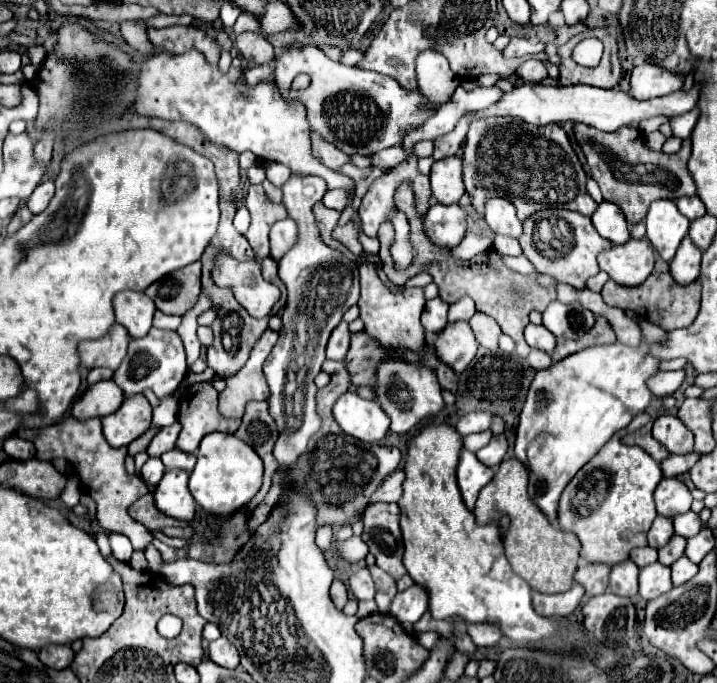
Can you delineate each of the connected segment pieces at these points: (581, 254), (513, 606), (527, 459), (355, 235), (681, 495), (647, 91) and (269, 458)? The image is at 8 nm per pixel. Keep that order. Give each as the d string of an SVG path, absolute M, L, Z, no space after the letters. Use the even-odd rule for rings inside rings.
M561 208L539 210L529 216L523 222L523 234L519 238L519 244L537 272L559 278L559 282L571 284L577 290L585 290L585 282L599 272L597 254L611 248L611 242L597 234L591 218Z
M447 424L423 428L409 446L405 462L407 478L403 482L403 496L399 500L401 530L405 544L403 562L407 562L405 564L407 574L415 580L415 584L425 588L425 592L429 594L429 612L437 620L461 618L467 624L495 624L501 630L503 638L507 638L515 646L525 646L537 640L559 636L561 620L539 616L531 606L529 584L511 572L511 566L503 556L503 542L499 528L495 524L477 526L473 512L467 510L455 478L461 448L463 448L461 436L457 434L455 428Z
M639 318L637 326L641 328L641 342L639 346L625 346L621 342L605 344L605 346L593 346L579 350L555 364L551 364L545 370L539 370L529 386L525 406L519 416L517 436L515 436L515 458L523 462L529 470L529 496L531 500L547 514L547 518L553 522L557 516L557 502L563 492L563 488L569 484L569 480L577 474L577 470L587 464L603 446L611 440L611 436L623 428L629 426L629 422L645 412L649 402L653 400L653 392L647 386L647 380L659 372L659 358L651 354L651 346L659 344L665 346L667 332L657 326L655 322L649 322L647 318Z
M349 220L345 226L339 226L333 230L333 238L339 240L341 244L345 244L355 256L363 254L363 246L359 242L359 228L353 224L353 220Z
M663 478L655 490L655 504L657 504L657 512L661 516L677 516L683 514L691 508L691 492L689 488L677 480L677 478Z
M639 64L631 72L631 94L637 100L649 100L655 96L665 96L683 88L685 76L675 70L667 70L655 64Z
M249 402L245 408L245 416L243 422L239 426L239 430L235 432L237 438L241 438L243 442L247 442L263 460L265 464L265 476L263 476L263 486L257 492L257 496L253 498L257 504L265 498L265 494L271 488L271 478L277 472L277 462L273 458L273 444L277 440L277 428L273 418L267 412L267 402Z

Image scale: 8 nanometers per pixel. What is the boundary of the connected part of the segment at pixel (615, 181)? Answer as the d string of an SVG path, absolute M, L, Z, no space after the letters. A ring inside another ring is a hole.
M577 122L573 124L573 134L587 158L591 178L599 184L603 192L603 198L615 202L623 210L629 224L641 222L653 200L677 200L681 196L693 196L697 192L697 186L687 170L691 140L683 140L681 150L673 156L667 156L665 152L655 152L647 148L641 130L635 126L623 126L617 132L603 132Z

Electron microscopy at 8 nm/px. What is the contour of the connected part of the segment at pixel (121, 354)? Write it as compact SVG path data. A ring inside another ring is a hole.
M115 324L105 338L85 340L79 344L81 364L89 370L101 366L101 368L109 368L115 372L117 366L121 366L125 358L129 340L131 340L129 332L121 324Z

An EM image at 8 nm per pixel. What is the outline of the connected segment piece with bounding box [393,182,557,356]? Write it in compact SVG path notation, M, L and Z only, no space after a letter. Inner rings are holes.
M403 182L401 186L397 186L395 190L395 206L407 214L409 218L409 224L411 224L411 234L413 234L413 242L417 246L417 260L415 264L411 266L411 270L407 272L407 280L413 278L415 274L421 274L421 272L427 272L429 276L433 276L433 282L439 286L439 298L453 304L457 302L459 298L463 296L471 296L477 304L477 312L483 312L483 314L489 314L497 320L497 324L501 326L501 330L511 336L515 342L517 342L517 352L527 356L529 352L529 346L523 338L523 330L525 326L529 324L529 312L531 310L543 310L551 300L557 298L557 286L551 284L551 286L541 286L541 284L535 284L535 272L529 274L529 276L523 276L511 268L505 266L503 262L503 256L495 250L495 248L489 248L481 254L477 254L473 260L459 260L451 254L449 248L441 248L441 246L435 246L423 232L423 218L421 214L417 214L417 206L415 206L415 192L413 188L409 186L409 182ZM517 284L519 288L525 288L527 294L523 298L513 298L509 292L507 292L507 286L513 286Z

